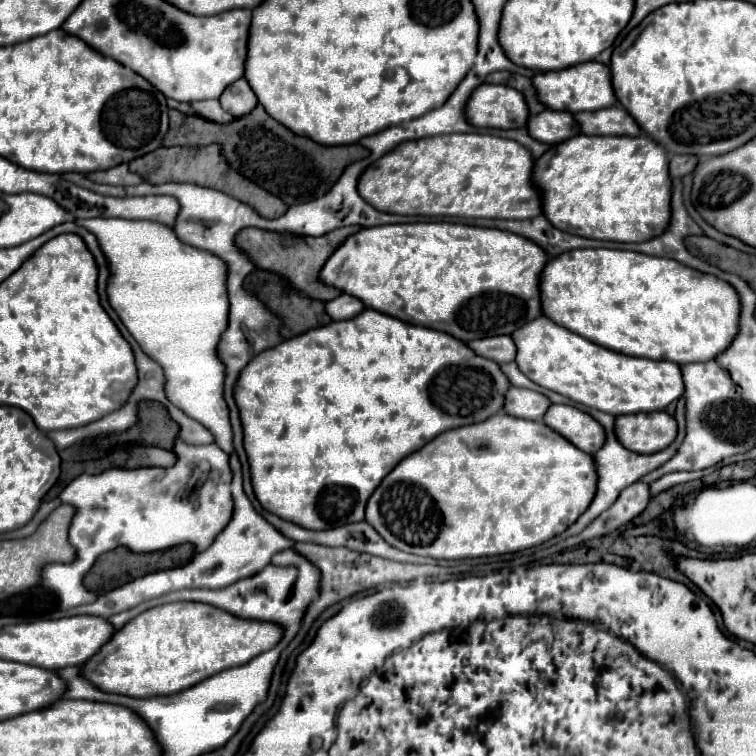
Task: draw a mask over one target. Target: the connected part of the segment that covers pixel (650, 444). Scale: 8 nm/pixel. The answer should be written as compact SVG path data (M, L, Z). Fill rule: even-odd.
M666 411L616 417L616 437L636 453L656 453L676 439L676 421Z

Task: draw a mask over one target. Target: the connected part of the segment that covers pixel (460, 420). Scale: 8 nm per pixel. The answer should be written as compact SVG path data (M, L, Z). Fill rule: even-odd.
M364 309L360 315L352 319L334 321L330 325L316 327L302 335L296 335L268 351L262 351L262 355L256 355L256 359L252 359L252 363L248 363L248 367L244 367L244 371L240 373L240 381L236 381L234 395L236 395L236 405L240 411L240 421L242 421L242 431L244 431L244 449L246 449L248 463L250 463L250 475L252 475L252 487L254 487L256 499L266 511L280 515L282 519L288 519L300 527L314 529L314 531L324 531L324 529L332 529L338 525L364 521L364 509L366 509L366 503L372 491L406 455L418 451L428 441L432 441L436 435L448 429L480 423L500 413L508 385L510 383L500 371L498 363L472 355L472 351L462 341L454 339L452 335L446 335L442 331L432 331L426 327L416 327L410 323L402 323L400 319L388 317L374 309Z

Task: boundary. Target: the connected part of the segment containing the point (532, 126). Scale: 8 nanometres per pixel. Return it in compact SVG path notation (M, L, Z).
M544 109L542 113L528 117L526 131L528 135L532 135L532 139L552 145L574 137L578 133L578 127L570 113Z

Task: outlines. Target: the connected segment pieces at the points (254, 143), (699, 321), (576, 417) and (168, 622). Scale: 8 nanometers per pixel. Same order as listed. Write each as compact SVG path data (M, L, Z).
M256 105L248 115L234 119L232 123L214 123L198 115L184 115L176 109L170 109L170 127L168 135L164 135L164 145L184 145L184 147L206 147L210 143L218 143L230 163L246 179L254 181L268 193L280 197L286 205L304 203L308 199L322 197L328 187L332 187L346 165L364 159L368 151L354 143L344 147L324 147L306 137L298 137L274 121L262 105Z
M574 249L550 257L540 275L542 315L610 351L684 365L714 359L738 333L736 291L726 281L684 267L672 259L618 249Z
M550 405L544 413L544 423L558 431L580 451L594 455L604 445L604 429L588 413L570 405Z
M166 603L152 607L122 629L80 667L80 675L94 687L128 697L156 697L180 693L210 675L238 667L272 649L282 637L274 623L238 619L204 603Z

